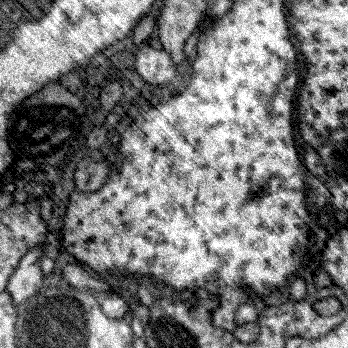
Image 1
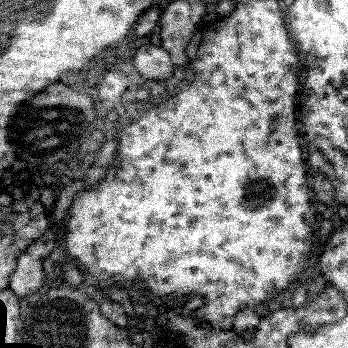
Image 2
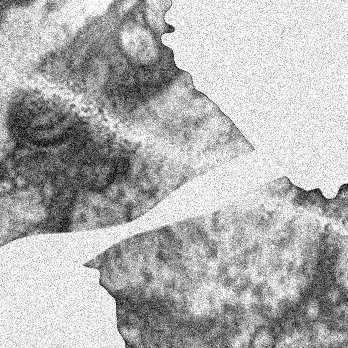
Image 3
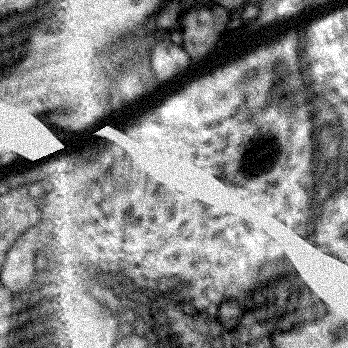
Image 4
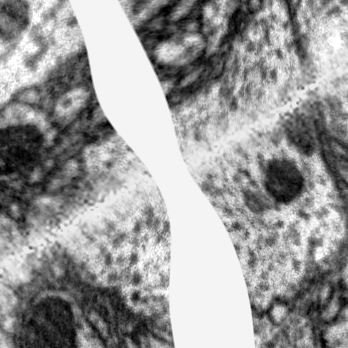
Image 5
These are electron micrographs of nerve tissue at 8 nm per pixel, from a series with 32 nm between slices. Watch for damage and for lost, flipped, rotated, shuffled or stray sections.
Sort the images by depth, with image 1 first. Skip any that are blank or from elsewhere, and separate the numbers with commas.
1, 3, 2, 4, 5

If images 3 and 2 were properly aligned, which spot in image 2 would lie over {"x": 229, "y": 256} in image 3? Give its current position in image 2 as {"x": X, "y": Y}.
{"x": 210, "y": 229}

